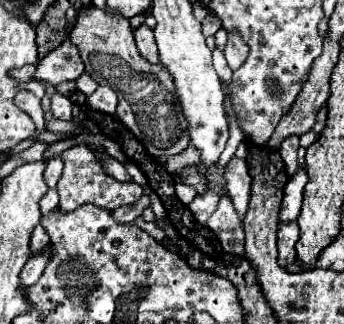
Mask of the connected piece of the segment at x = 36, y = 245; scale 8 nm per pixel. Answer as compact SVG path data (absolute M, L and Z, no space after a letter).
M36 225L36 229L32 231L32 241L30 241L30 251L32 251L32 255L40 253L46 245L48 245L48 235L44 235L42 225Z

